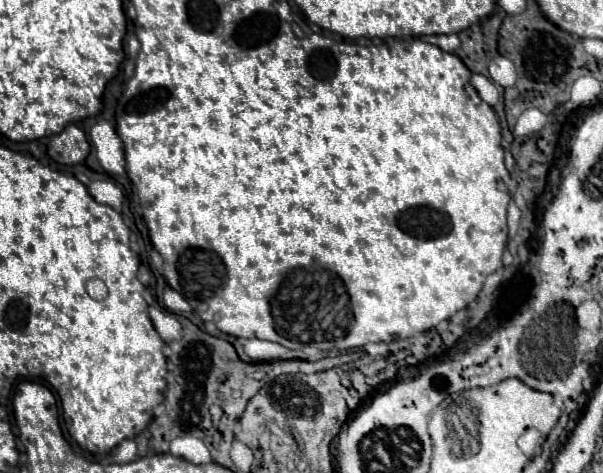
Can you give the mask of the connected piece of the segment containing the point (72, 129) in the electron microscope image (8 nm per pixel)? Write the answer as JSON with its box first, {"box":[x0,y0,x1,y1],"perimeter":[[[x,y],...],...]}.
{"box":[48,124,90,166],"perimeter":[[[68,124],[60,134],[54,134],[48,144],[48,156],[64,166],[82,162],[90,152],[84,132],[76,124]]]}

